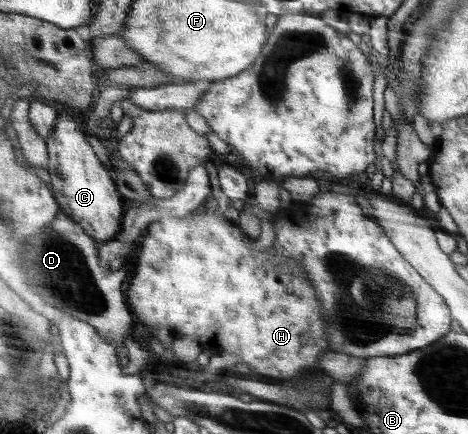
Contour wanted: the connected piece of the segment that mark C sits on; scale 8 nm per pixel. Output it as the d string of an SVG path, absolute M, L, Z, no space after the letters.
M64 112L57 114L55 127L51 135L45 139L49 154L46 169L51 176L52 188L59 209L92 236L95 246L101 247L114 241L120 232L122 222L122 202L116 187L102 162L96 158L94 150L88 146L82 130L76 122Z

